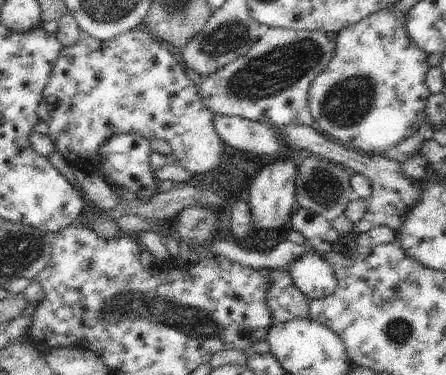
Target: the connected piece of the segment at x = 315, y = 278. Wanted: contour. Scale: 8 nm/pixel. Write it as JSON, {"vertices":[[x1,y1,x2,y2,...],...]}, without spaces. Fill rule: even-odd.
{"vertices":[[314,248,293,262,289,273,298,290,312,301,329,297,337,289,339,276]]}

